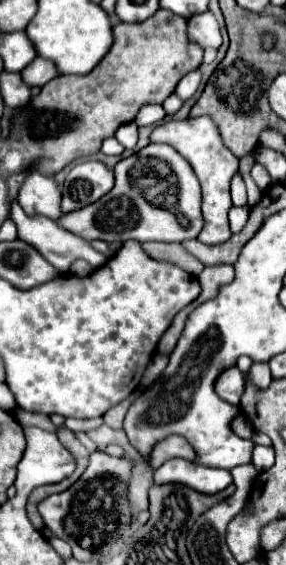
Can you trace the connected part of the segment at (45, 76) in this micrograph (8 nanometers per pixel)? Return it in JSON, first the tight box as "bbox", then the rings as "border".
{"bbox":[20,57,58,87],"border":[[[36,57],[28,67],[24,67],[24,71],[20,75],[22,75],[22,79],[24,79],[26,85],[30,85],[30,87],[42,87],[50,79],[54,79],[58,75],[58,71],[56,71],[56,67],[54,67],[52,61]]]}

